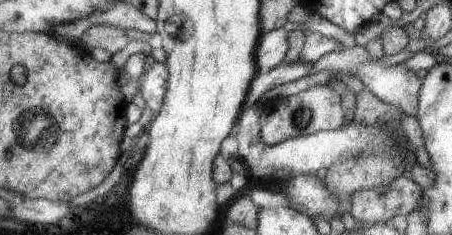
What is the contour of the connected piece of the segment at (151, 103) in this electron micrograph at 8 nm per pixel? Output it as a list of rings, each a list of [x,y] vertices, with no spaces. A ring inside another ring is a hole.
[[[157,63],[145,71],[139,81],[139,90],[142,93],[146,106],[154,114],[163,109],[164,97],[167,93],[168,65],[167,63]]]

